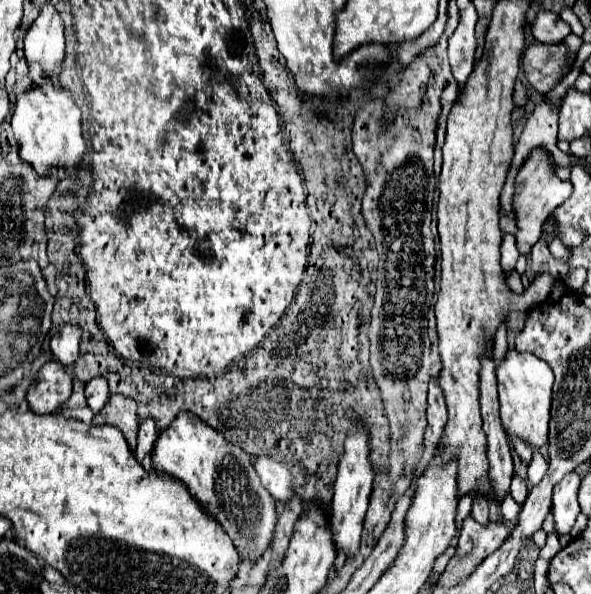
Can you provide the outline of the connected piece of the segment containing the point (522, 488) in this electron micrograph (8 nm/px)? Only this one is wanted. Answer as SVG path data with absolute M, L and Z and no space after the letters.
M514 476L510 490L512 490L512 498L514 498L518 504L522 504L522 502L526 500L526 496L528 496L528 482L526 482L526 478Z

